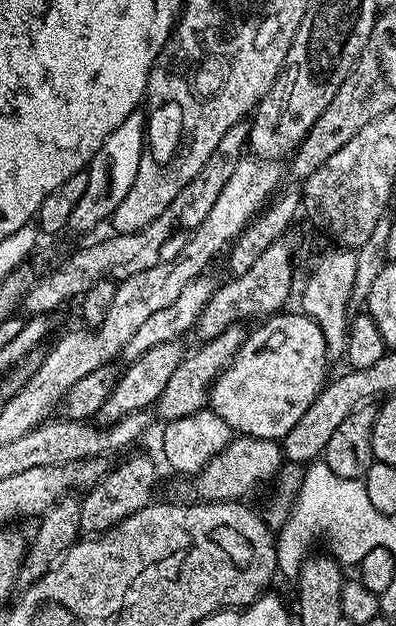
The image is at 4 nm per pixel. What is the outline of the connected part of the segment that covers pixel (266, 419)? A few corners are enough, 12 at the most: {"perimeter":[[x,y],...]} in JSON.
{"perimeter":[[271,315],[210,394],[233,433],[279,441],[321,399],[326,338]]}

